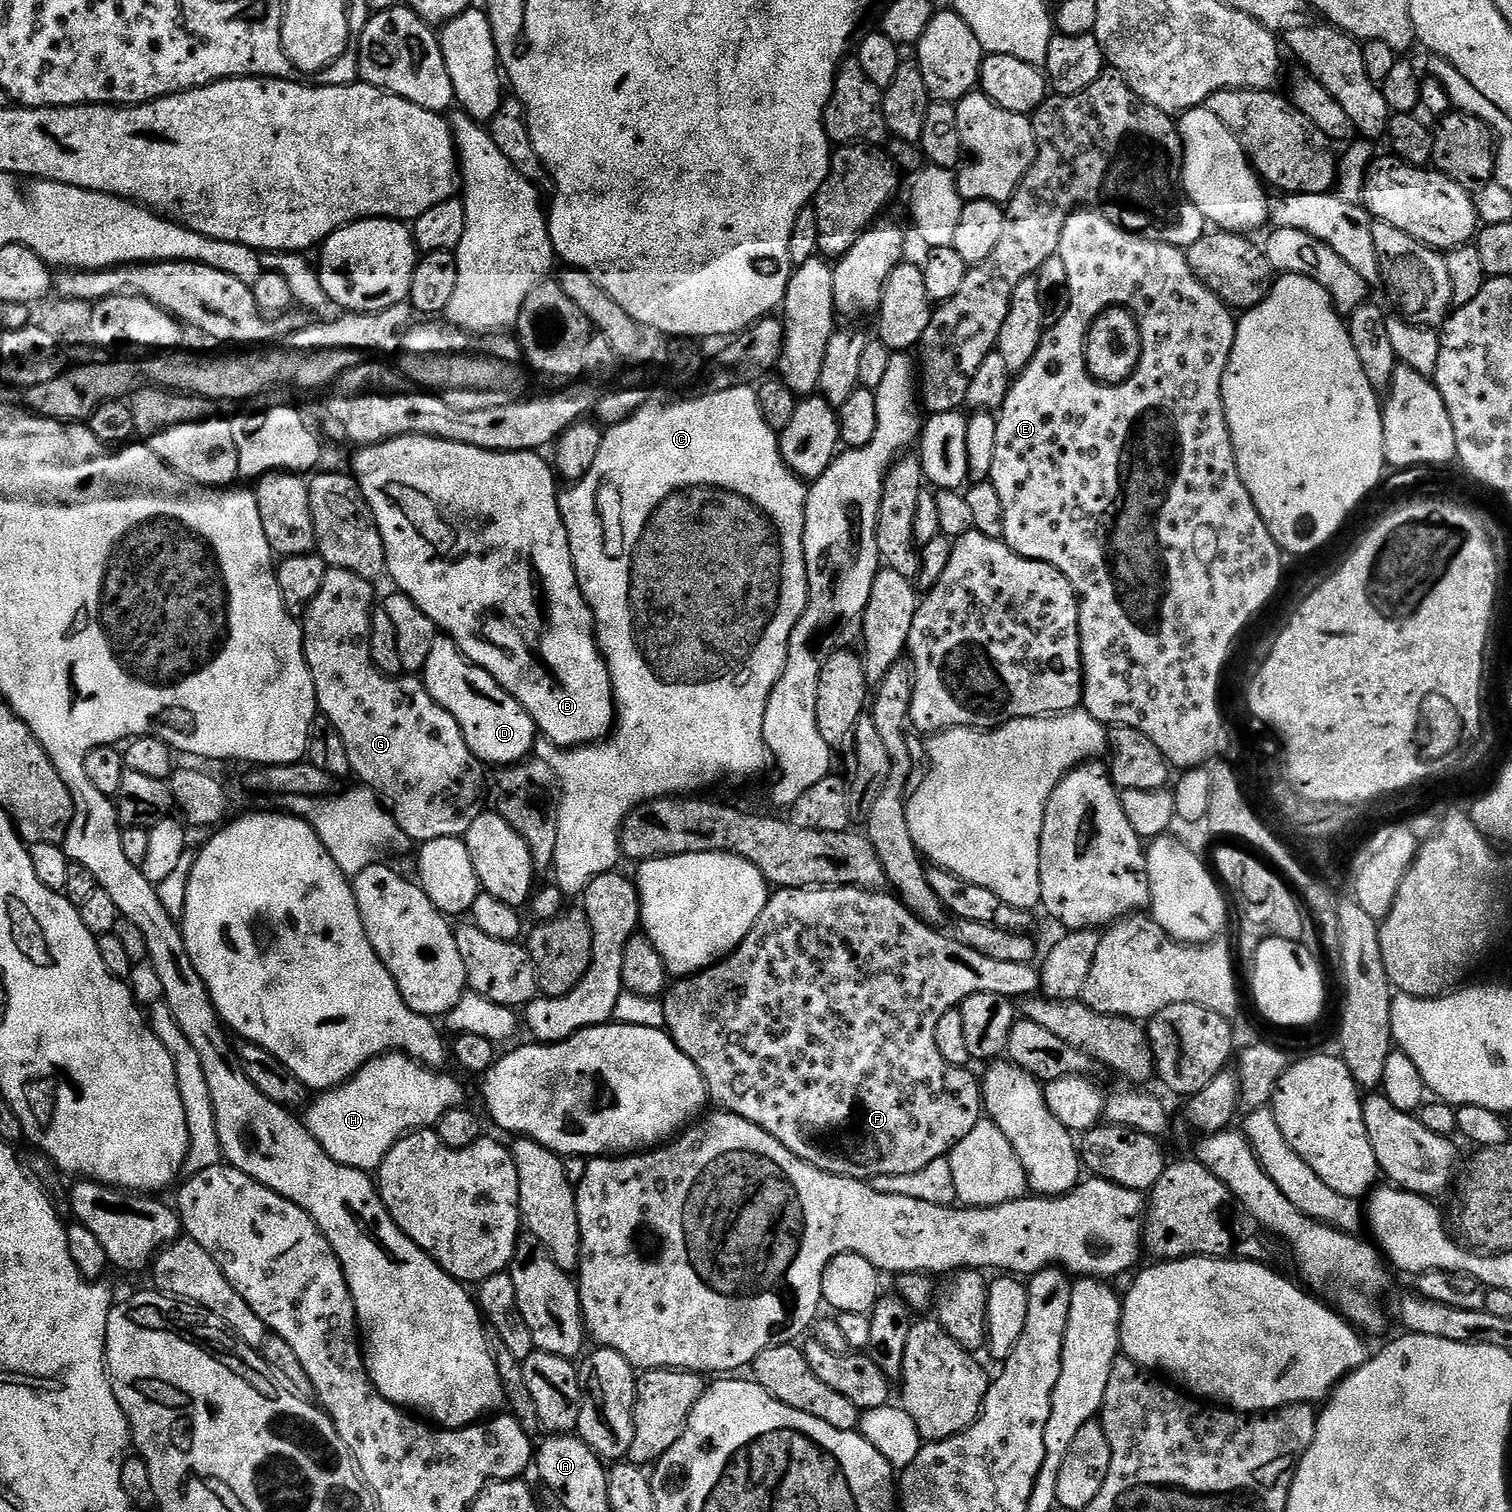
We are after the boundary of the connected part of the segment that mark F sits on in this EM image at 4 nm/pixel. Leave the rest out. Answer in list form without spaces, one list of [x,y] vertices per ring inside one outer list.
[[[855,886],[781,888],[773,891],[750,934],[746,934],[746,938],[729,956],[691,978],[677,979],[673,983],[676,985],[672,984],[662,996],[664,1028],[681,1054],[694,1062],[704,1079],[707,1099],[720,1107],[717,1109],[757,1124],[810,1166],[861,1182],[871,1182],[882,1175],[912,1175],[935,1159],[947,1157],[954,1145],[970,1134],[974,1119],[968,1113],[967,1104],[972,1092],[964,1084],[958,1085],[955,1092],[948,1081],[949,1069],[940,1059],[939,1051],[935,1047],[928,1048],[928,1043],[931,1040],[933,1043],[937,1035],[938,1018],[945,1015],[946,1010],[959,1009],[960,1003],[974,994],[989,992],[1001,998],[1027,997],[1038,980],[1037,969],[1024,962],[985,959],[980,962],[984,964],[972,969],[970,965],[948,956],[948,944],[940,937],[942,935],[924,928],[906,930],[906,926],[899,924],[893,905],[888,905],[886,897],[876,895],[880,894]]]

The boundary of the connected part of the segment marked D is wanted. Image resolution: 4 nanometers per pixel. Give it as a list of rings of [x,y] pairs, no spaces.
[[[440,638],[435,641],[426,658],[422,669],[422,686],[428,692],[428,697],[454,718],[458,722],[460,732],[464,735],[464,741],[468,747],[469,753],[476,756],[484,764],[496,764],[495,766],[516,766],[521,763],[520,760],[532,748],[532,732],[534,736],[534,721],[515,700],[503,698],[499,700],[496,696],[491,696],[488,692],[483,692],[476,683],[482,677],[481,669],[471,665],[460,654],[459,648],[447,639]]]

